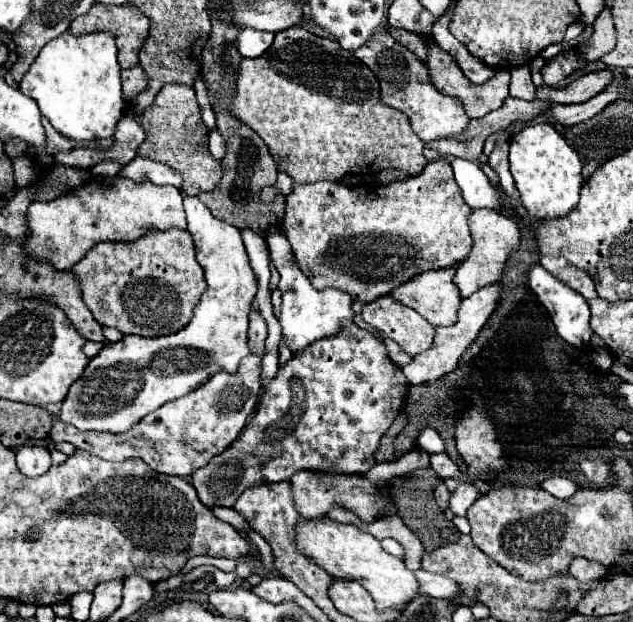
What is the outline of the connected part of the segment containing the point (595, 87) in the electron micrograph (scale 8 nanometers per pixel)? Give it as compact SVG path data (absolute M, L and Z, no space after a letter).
M599 70L599 72L583 74L581 78L573 80L565 88L551 88L543 84L537 88L537 98L553 104L579 104L605 90L611 78L613 78L611 70Z

